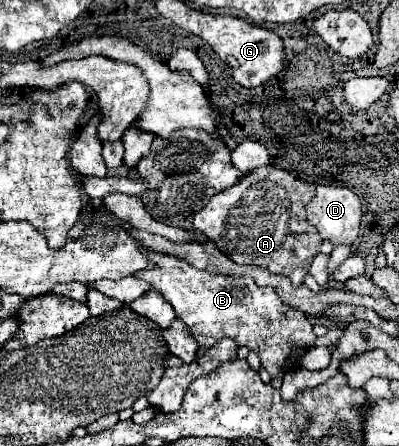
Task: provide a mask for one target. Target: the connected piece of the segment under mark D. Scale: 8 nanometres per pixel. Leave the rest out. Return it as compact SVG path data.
M318 185L314 199L306 205L306 221L334 245L356 241L360 217L360 199L346 187Z

